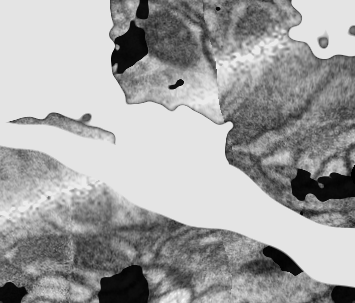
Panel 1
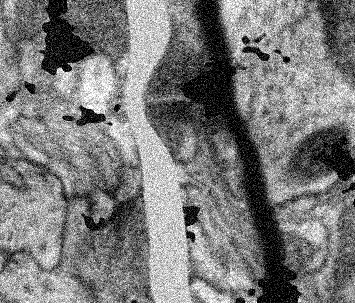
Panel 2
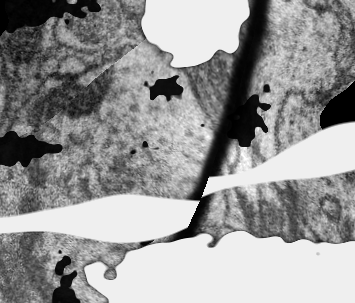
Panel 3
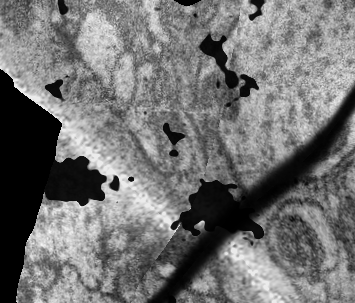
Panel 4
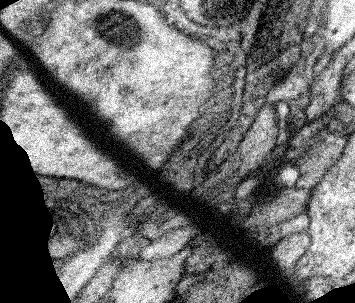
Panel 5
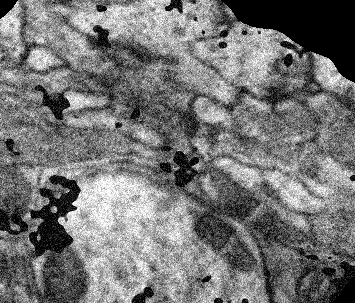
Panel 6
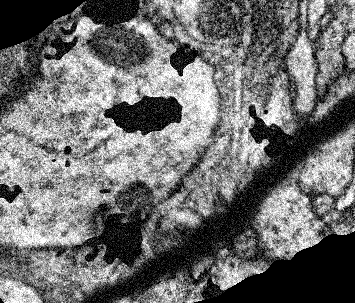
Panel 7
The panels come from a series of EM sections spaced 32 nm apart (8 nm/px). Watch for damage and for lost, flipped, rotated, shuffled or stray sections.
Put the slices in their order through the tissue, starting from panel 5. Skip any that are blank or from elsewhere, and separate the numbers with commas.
5, 4, 7, 2, 6, 1, 3

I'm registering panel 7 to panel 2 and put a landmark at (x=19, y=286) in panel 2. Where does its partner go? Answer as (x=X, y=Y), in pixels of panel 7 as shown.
(x=331, y=168)

